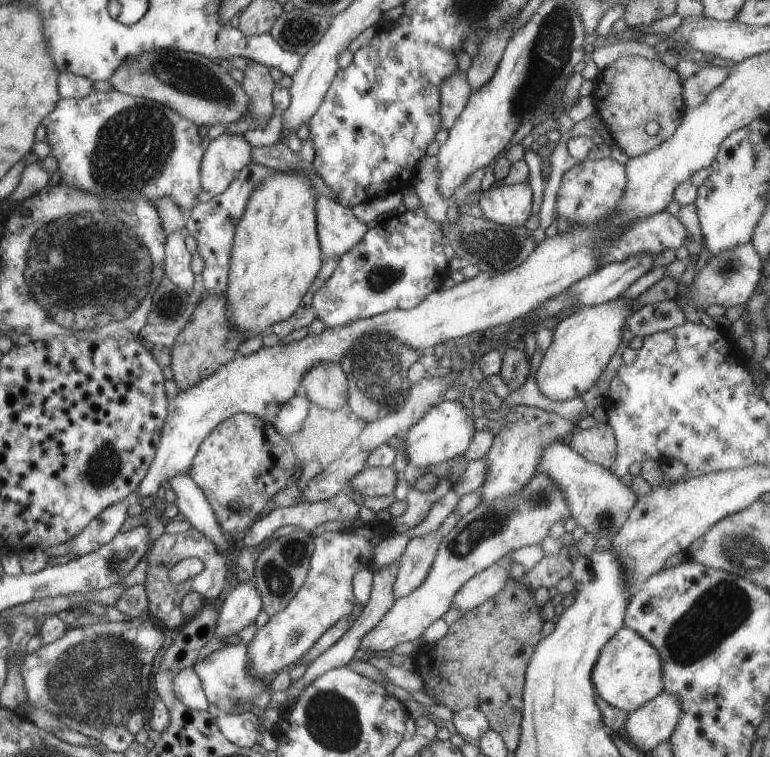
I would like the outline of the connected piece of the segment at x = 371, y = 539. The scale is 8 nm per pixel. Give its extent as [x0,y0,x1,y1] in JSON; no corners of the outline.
[245,520,396,679]

